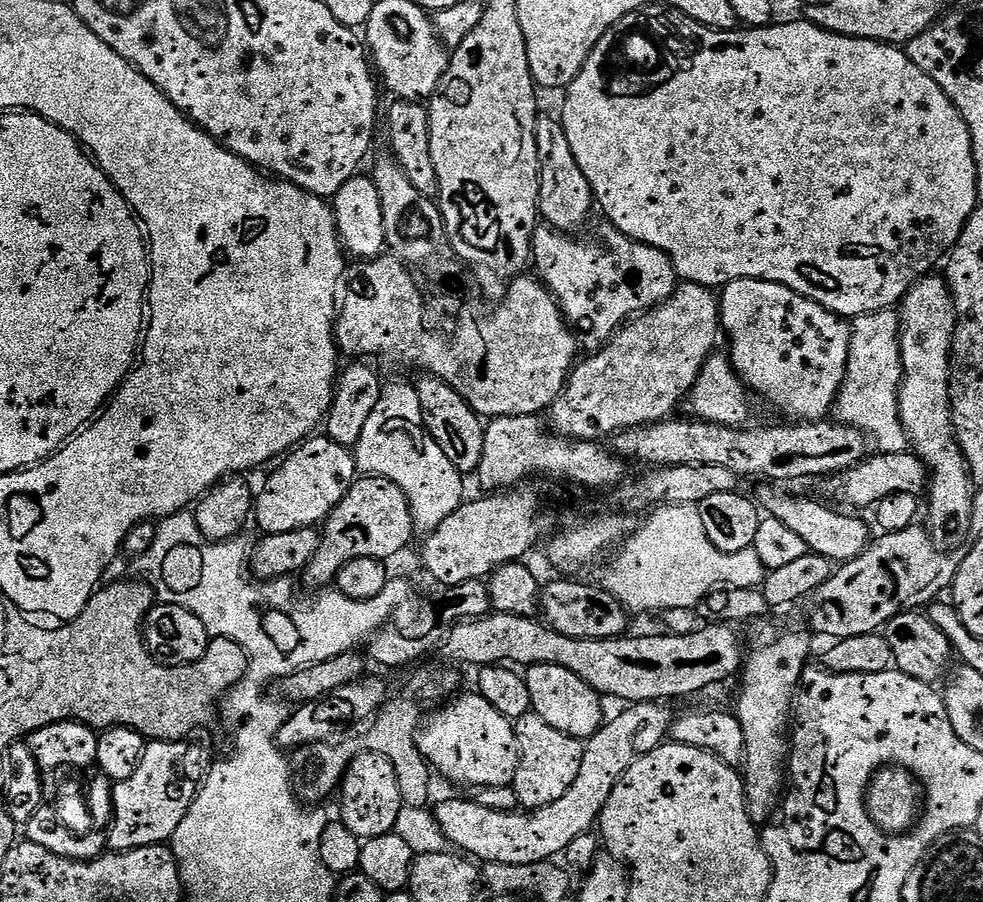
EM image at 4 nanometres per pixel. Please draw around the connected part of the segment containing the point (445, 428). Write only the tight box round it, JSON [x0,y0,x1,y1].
[414,374,485,474]

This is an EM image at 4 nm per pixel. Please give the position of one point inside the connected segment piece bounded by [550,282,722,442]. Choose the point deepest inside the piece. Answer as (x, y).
(638, 377)

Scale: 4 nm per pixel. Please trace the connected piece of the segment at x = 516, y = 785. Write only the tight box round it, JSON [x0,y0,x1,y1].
[510,712,585,810]

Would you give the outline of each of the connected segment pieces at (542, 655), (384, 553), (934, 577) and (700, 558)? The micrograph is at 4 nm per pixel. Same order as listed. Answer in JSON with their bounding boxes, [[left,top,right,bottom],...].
[[443,614,745,702],[302,475,414,590],[808,526,958,641],[602,504,766,613]]

